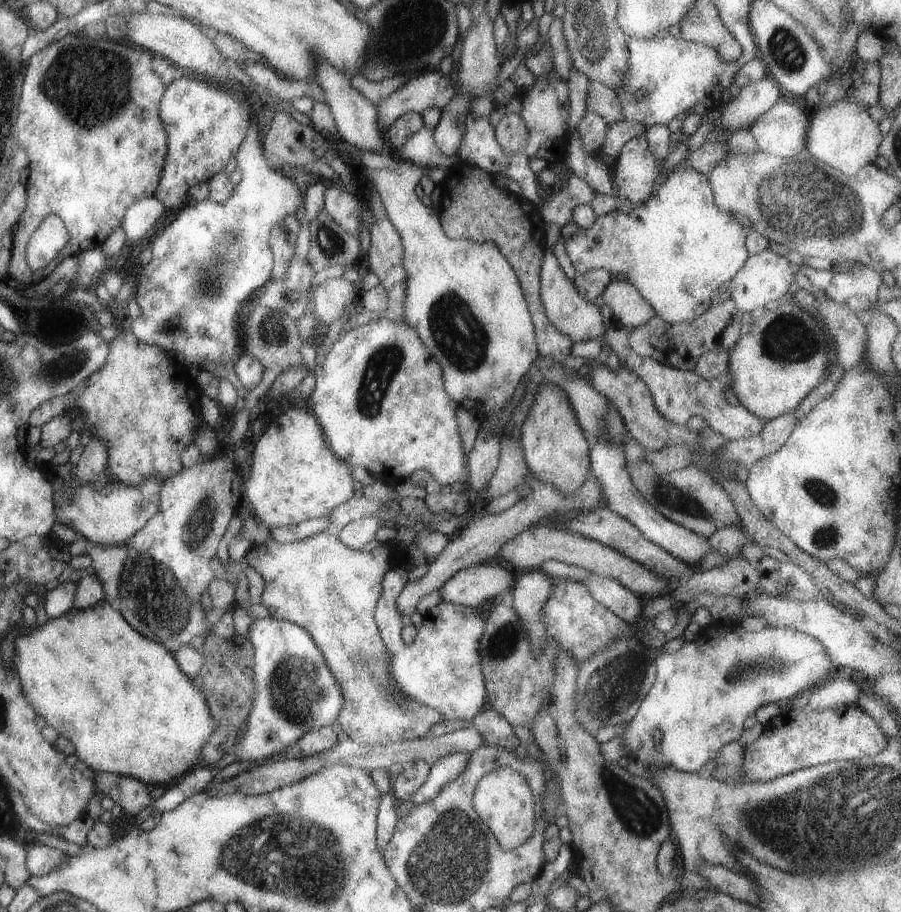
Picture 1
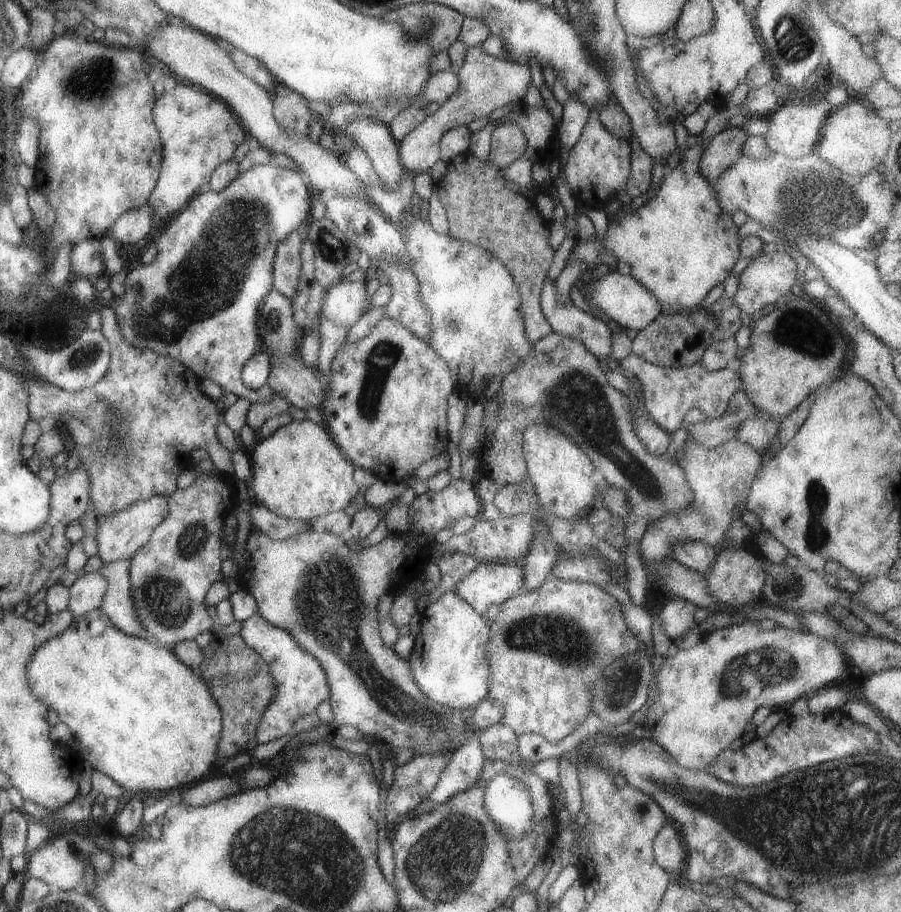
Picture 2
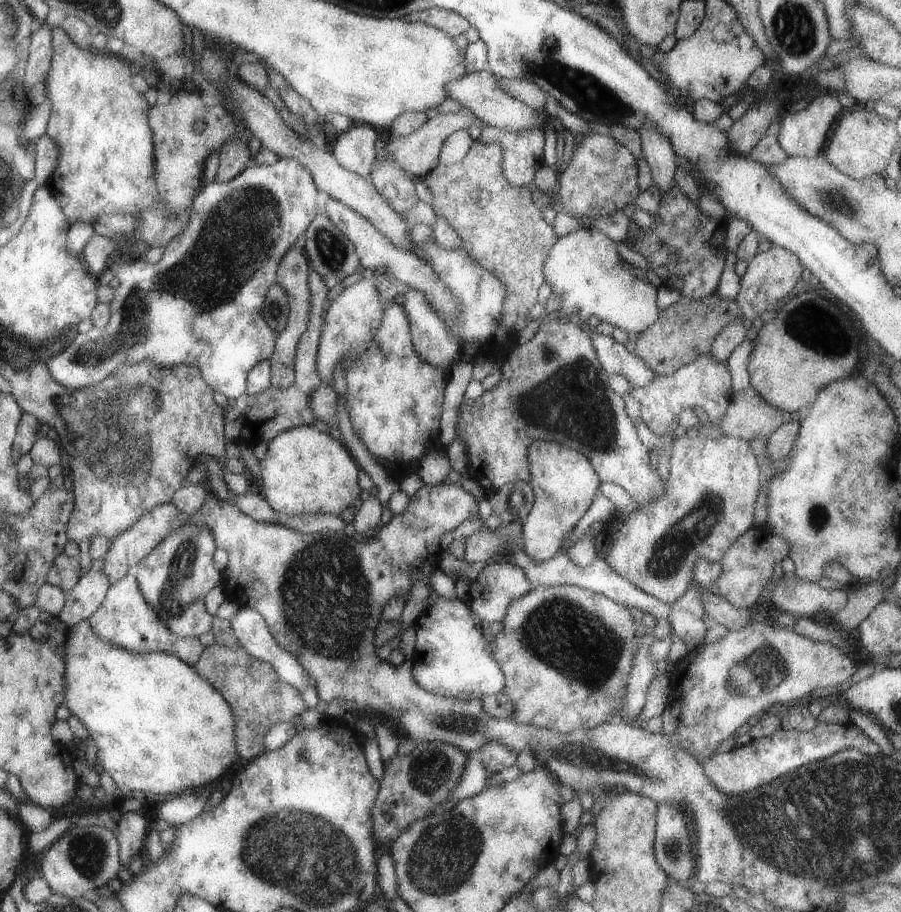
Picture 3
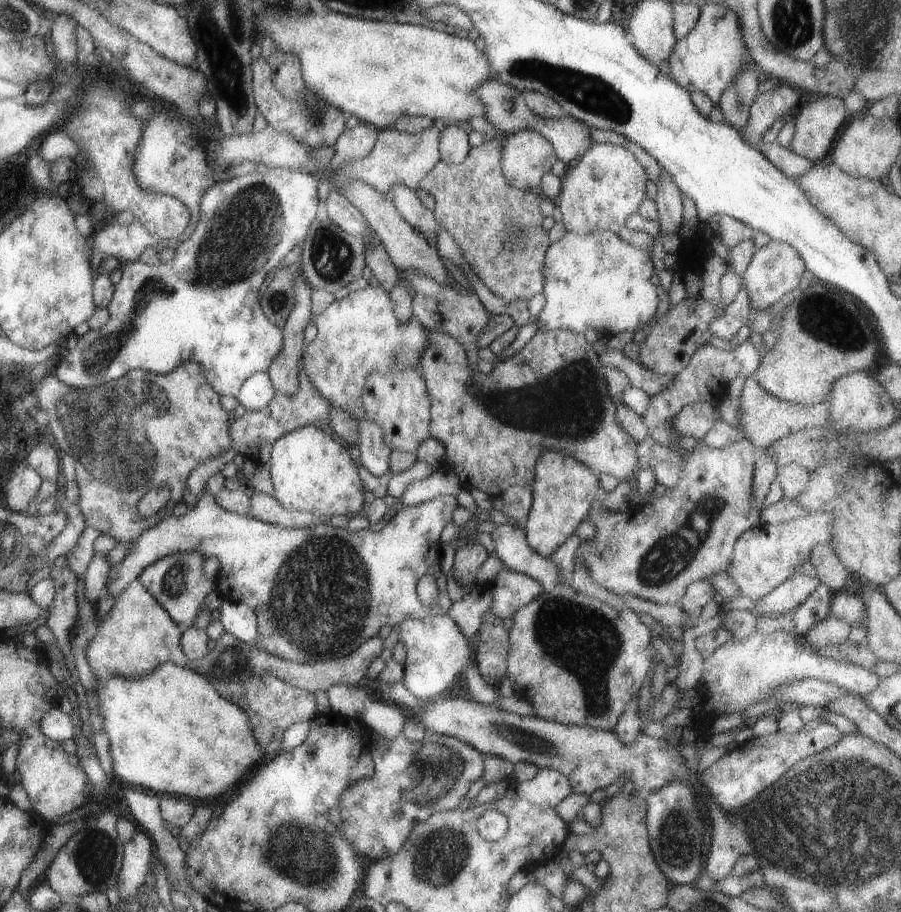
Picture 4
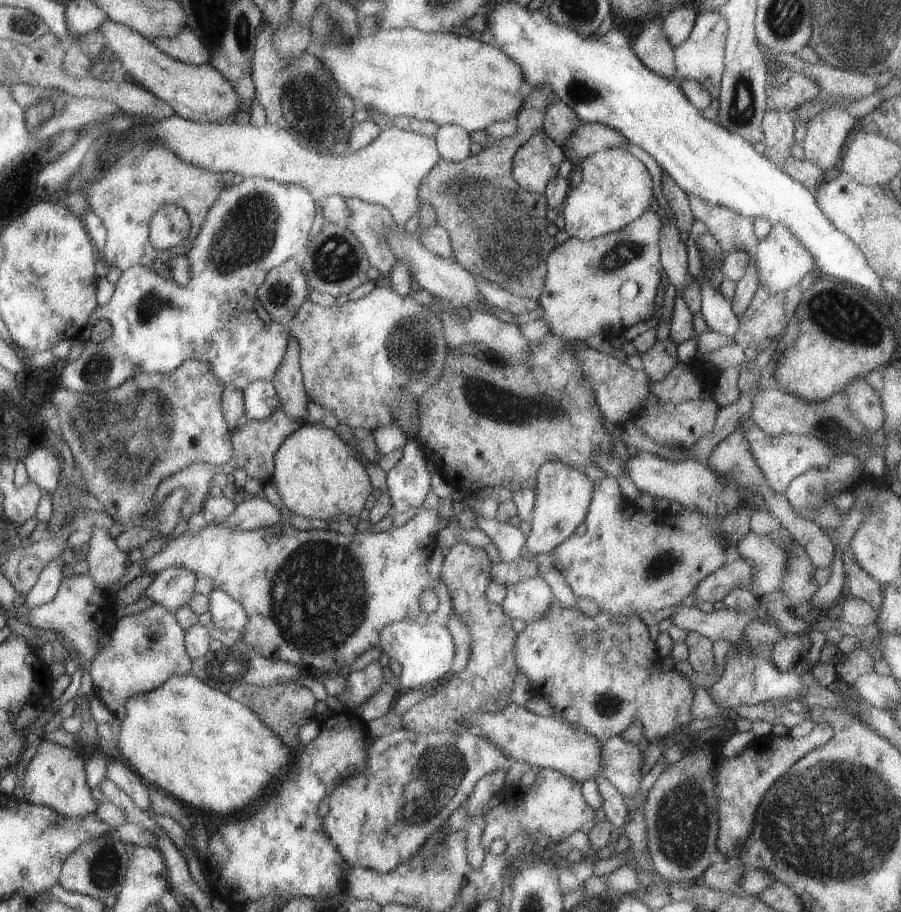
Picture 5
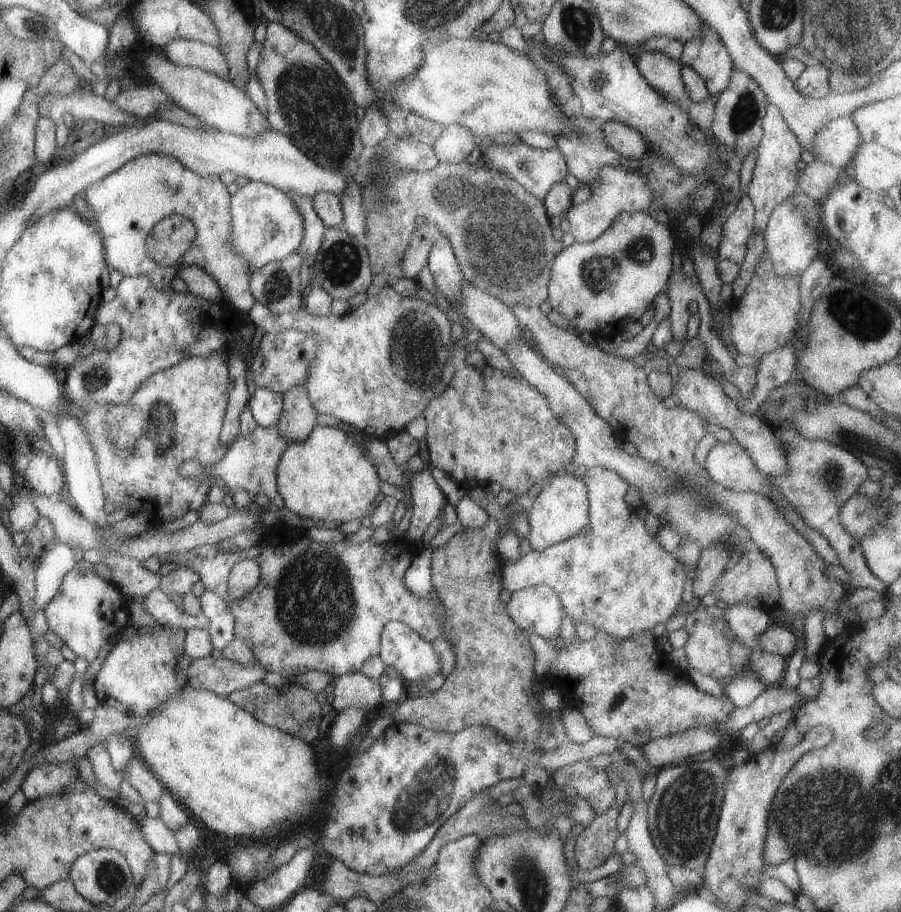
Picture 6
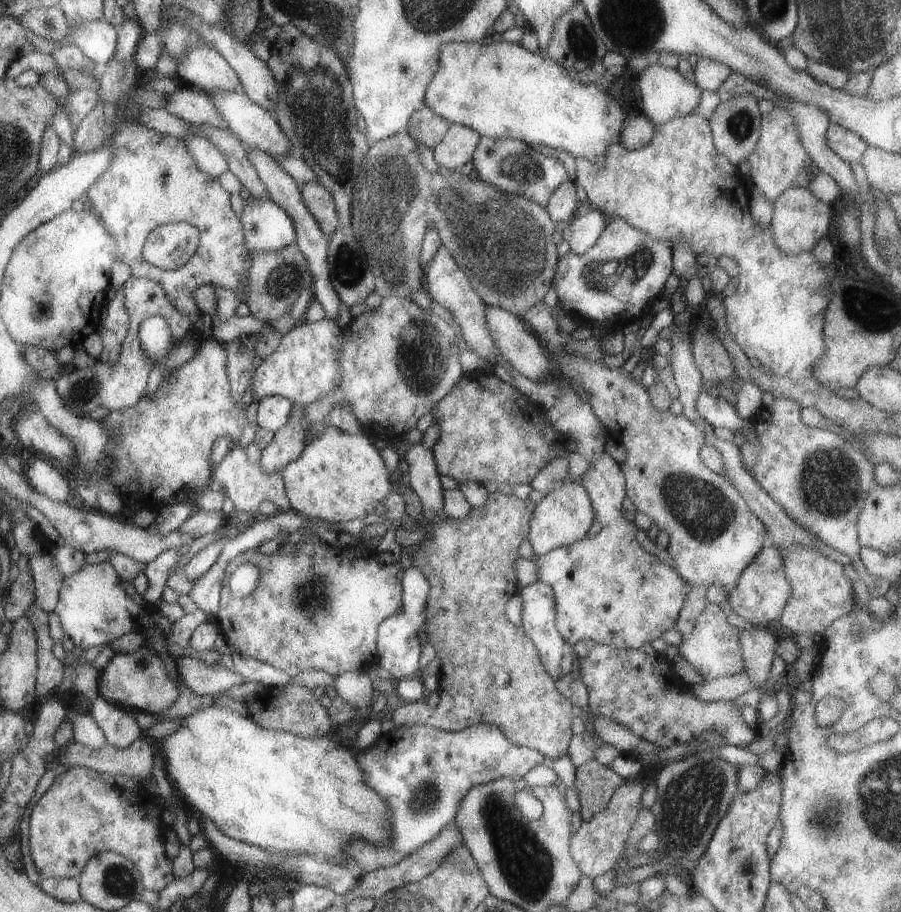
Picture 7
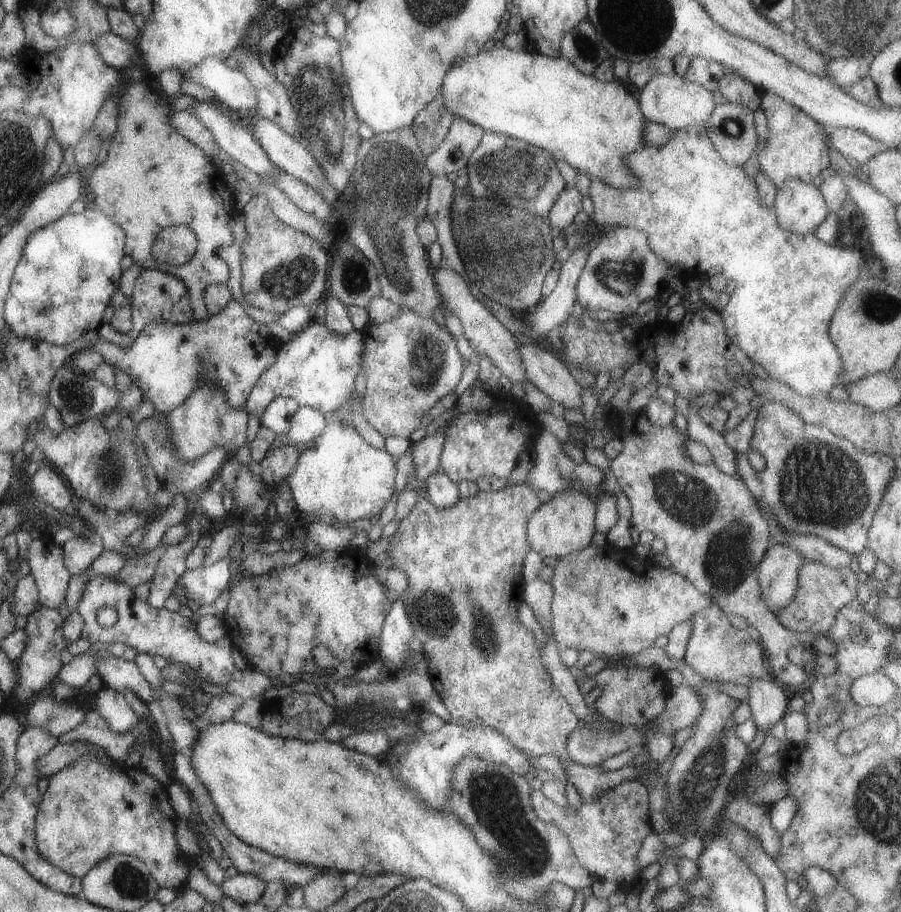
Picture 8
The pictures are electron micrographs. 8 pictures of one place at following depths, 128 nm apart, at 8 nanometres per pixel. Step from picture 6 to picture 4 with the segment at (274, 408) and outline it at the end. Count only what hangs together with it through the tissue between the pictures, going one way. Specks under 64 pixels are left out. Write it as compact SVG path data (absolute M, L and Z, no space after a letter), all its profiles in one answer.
M256 372L243 382L234 396L238 404L247 410L261 410L265 408L271 398L277 396L266 372Z

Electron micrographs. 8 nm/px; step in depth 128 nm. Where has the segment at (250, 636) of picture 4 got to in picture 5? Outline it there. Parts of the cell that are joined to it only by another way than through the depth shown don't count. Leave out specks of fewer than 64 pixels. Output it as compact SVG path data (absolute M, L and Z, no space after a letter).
M212 589L208 598L208 608L210 625L209 630L223 631L237 630L241 633L241 628L247 622L247 614L243 612L239 603L227 596L219 589Z

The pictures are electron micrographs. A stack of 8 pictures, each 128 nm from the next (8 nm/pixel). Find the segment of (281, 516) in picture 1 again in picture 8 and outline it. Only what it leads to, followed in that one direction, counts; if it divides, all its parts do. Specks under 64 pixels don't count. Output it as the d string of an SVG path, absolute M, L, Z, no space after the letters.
M325 422L321 434L314 438L305 450L298 454L291 474L285 478L294 508L311 516L311 518L329 517L334 523L350 526L363 518L374 520L387 504L393 494L393 480L395 480L395 465L397 457L389 455L385 449L373 448L355 432L350 424L343 422Z

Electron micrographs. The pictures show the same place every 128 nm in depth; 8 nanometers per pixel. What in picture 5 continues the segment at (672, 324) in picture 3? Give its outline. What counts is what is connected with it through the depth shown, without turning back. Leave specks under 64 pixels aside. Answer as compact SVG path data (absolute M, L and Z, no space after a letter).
M669 337L665 340L656 340L651 348L639 354L642 370L648 380L659 382L669 374L670 369L678 362L675 349L676 344Z

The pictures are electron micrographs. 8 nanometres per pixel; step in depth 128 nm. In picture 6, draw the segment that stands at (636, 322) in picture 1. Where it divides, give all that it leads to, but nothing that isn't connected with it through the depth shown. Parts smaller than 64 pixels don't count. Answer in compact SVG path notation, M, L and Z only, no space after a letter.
M621 212L617 214L617 218L607 226L607 228L599 235L594 238L591 242L575 242L573 241L567 248L562 248L555 258L553 258L550 268L550 277L547 283L547 296L546 301L549 304L549 308L555 314L559 314L563 320L567 320L571 326L573 326L573 331L579 334L593 334L601 324L603 326L614 326L617 330L627 322L635 322L639 319L641 314L653 306L653 298L659 294L659 292L664 291L666 284L671 272L671 256L673 248L673 236L670 230L665 226L665 224L660 224L653 219L648 212Z

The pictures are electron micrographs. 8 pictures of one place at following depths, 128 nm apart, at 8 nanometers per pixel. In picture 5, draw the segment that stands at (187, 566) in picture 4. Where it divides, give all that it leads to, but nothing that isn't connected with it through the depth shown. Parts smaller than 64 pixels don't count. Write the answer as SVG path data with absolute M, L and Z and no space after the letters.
M167 567L156 572L143 595L168 611L175 611L191 598L196 576L179 567Z

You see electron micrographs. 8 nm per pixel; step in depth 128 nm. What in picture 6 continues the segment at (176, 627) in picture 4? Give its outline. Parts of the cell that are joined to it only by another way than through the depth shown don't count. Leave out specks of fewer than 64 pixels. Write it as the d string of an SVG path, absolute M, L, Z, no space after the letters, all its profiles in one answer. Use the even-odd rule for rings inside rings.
M153 624L151 628L128 626L112 642L93 678L93 690L99 704L113 707L131 716L144 716L157 708L161 702L171 698L182 686L177 674L177 664L183 652L184 632L182 628L169 628ZM125 633L127 638L122 639Z

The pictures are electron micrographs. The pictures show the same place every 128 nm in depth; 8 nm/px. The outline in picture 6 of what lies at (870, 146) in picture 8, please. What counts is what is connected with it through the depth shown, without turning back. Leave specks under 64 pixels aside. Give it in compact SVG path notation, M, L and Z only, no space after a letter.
M849 115L838 116L813 136L811 152L815 160L840 170L849 164L861 143Z

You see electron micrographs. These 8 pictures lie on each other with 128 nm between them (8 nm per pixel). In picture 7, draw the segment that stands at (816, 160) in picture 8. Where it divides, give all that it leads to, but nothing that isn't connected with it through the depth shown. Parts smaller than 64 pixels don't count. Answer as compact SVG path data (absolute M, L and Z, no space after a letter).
M775 104L771 111L761 115L758 141L746 161L749 166L752 191L765 196L767 202L773 203L775 198L789 186L799 188L807 186L810 172L808 165L811 160L799 142L793 118L779 104Z

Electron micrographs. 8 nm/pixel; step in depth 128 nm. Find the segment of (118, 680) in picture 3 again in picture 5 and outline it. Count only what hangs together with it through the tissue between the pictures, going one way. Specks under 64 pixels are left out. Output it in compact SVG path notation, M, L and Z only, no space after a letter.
M171 674L161 686L151 690L151 692L143 692L143 694L133 694L131 698L127 698L125 702L125 714L119 719L119 732L116 744L116 756L127 766L135 772L146 786L155 786L163 790L167 795L175 796L176 800L181 800L185 804L189 804L193 808L201 810L201 808L209 808L207 812L215 814L223 814L223 812L231 812L235 808L241 808L243 804L247 804L251 798L255 798L261 788L271 780L271 776L283 766L283 764L291 764L291 758L295 758L294 752L291 752L263 722L261 722L255 713L243 706L240 702L229 698L227 693L213 689L195 678L195 674Z

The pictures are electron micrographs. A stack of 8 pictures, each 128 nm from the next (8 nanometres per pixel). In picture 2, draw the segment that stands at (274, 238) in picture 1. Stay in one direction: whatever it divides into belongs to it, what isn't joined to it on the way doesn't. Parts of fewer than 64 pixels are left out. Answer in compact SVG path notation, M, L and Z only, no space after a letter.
M293 231L289 238L285 238L277 250L272 266L272 288L286 296L289 300L295 296L297 288L297 277L301 260L299 260L299 251L303 237L299 232Z

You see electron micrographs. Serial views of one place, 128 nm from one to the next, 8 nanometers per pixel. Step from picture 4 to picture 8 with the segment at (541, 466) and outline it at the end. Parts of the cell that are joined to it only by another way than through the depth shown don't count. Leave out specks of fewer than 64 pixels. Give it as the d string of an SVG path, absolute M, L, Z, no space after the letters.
M566 488L553 493L547 502L539 505L526 522L526 538L531 551L542 558L561 558L564 554L583 550L591 543L594 531L595 503L585 492Z

